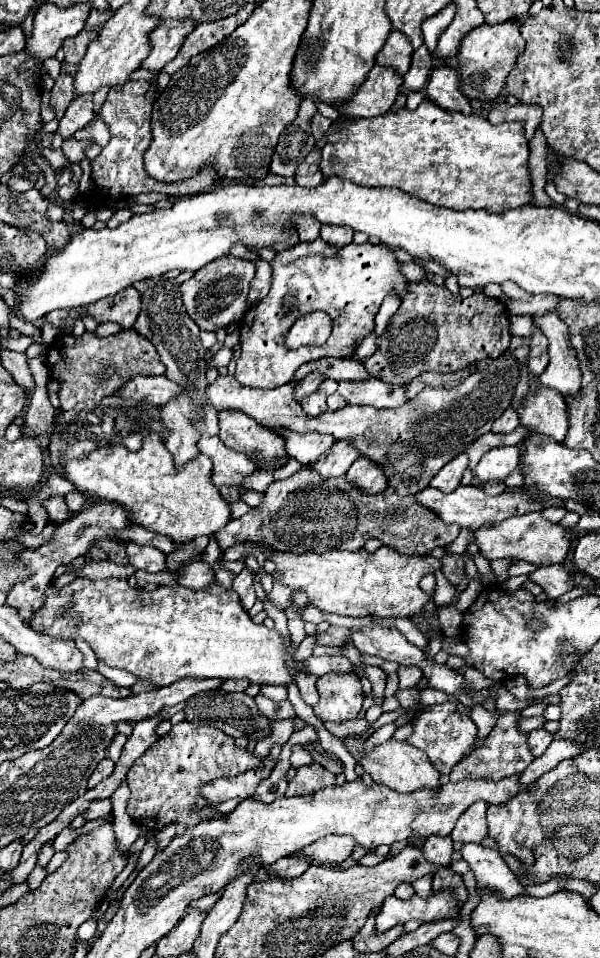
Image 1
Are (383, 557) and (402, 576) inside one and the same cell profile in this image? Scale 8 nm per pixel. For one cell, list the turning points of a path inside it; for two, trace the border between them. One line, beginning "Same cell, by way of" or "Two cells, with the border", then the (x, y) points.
Same cell, by way of (395, 566)

